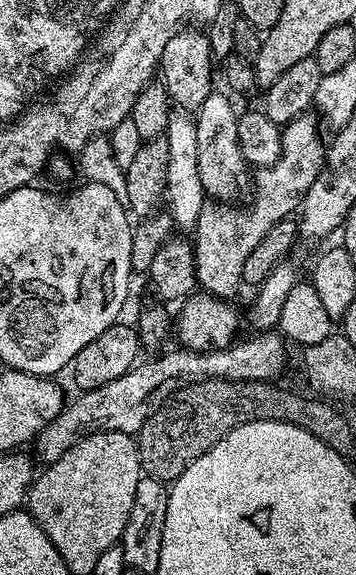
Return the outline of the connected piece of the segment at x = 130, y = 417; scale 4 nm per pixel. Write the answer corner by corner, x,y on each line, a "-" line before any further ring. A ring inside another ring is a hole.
261,331
251,336
255,337
249,338
248,341
236,340
227,348
214,351
168,348
159,355
164,357
159,357
148,365
136,364
134,369
121,375
121,379
113,379
113,383
105,383
105,387
80,392
80,397
72,405
71,402
64,404
57,419
53,419
37,434
33,442
36,453
34,456
39,456
43,463
61,459
65,451
81,443
81,439
88,437
90,433
142,433
143,424
149,416
147,396
150,393
166,398
184,385
196,385
208,381
210,377
226,381
271,381
278,378
275,376
282,371
283,364
287,361
288,346
284,338
275,331

